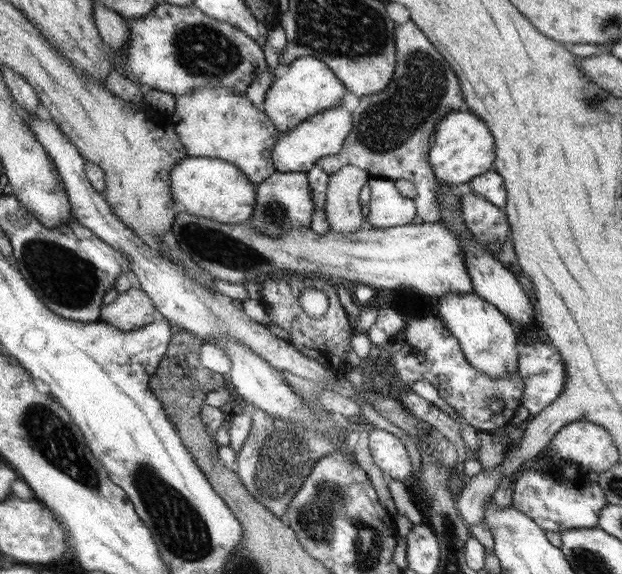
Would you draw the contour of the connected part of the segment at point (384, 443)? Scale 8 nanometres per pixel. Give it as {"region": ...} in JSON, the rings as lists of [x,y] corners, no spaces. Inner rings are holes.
{"region":[[[372,427],[369,435],[369,450],[375,464],[379,466],[388,481],[404,481],[413,472],[409,452],[405,450],[405,444],[397,436]]]}

